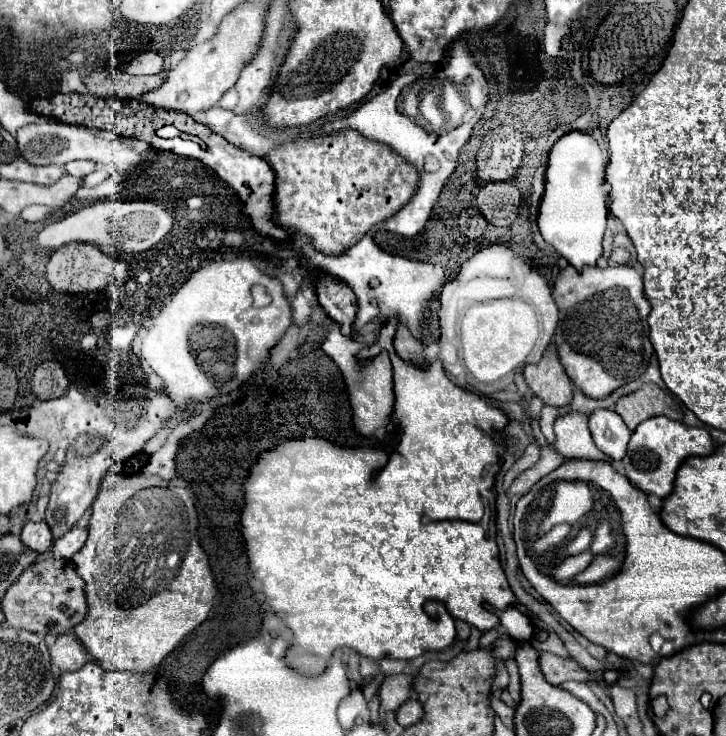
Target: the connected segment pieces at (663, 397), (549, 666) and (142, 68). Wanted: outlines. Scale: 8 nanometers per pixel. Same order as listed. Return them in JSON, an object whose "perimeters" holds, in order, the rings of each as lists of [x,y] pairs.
{"perimeters":[[[[644,384],[634,394],[620,398],[620,402],[616,404],[616,412],[622,416],[622,420],[626,422],[626,426],[630,430],[636,430],[636,426],[640,422],[644,422],[652,416],[664,414],[672,420],[684,418],[682,406],[656,384]]],[[[538,652],[538,662],[542,666],[544,678],[554,686],[560,686],[564,680],[584,680],[586,678],[586,672],[570,658],[560,658],[550,652]]],[[[144,52],[124,66],[124,74],[158,74],[164,70],[164,58],[156,52]]]]}

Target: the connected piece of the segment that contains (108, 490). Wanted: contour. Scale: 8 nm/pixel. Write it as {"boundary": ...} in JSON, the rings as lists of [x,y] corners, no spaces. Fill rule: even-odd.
{"boundary":[[[122,462],[114,464],[102,486],[100,492],[92,504],[92,518],[88,524],[88,540],[82,546],[80,552],[76,552],[72,556],[72,562],[76,566],[76,574],[86,582],[84,586],[84,594],[86,594],[86,602],[88,602],[88,614],[86,618],[74,626],[74,636],[84,644],[86,652],[90,654],[90,658],[94,662],[98,662],[102,668],[106,670],[118,670],[118,672],[134,672],[134,674],[144,674],[154,670],[168,654],[170,654],[181,641],[191,633],[198,624],[202,624],[208,618],[208,612],[212,608],[212,600],[216,596],[216,588],[214,588],[214,576],[210,572],[208,566],[208,556],[204,554],[204,550],[200,550],[200,544],[196,542],[196,508],[194,508],[194,498],[192,492],[186,488],[172,488],[170,482],[158,478],[158,476],[122,476]]]}

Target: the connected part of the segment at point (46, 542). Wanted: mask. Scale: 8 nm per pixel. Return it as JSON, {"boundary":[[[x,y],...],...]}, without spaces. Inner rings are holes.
{"boundary":[[[28,522],[20,534],[22,542],[38,552],[38,554],[48,554],[52,548],[52,532],[46,522]]]}

